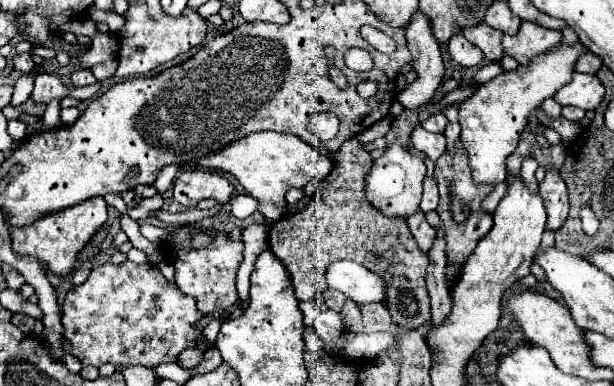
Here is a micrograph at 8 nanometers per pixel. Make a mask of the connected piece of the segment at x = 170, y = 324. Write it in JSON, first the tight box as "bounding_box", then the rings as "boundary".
{"bounding_box":[63,261,203,367],"boundary":[[[105,261],[103,265],[99,267],[93,267],[87,281],[75,289],[71,289],[65,297],[65,303],[63,303],[63,337],[67,337],[71,341],[71,347],[73,347],[73,355],[83,363],[83,365],[93,365],[93,367],[101,367],[103,363],[115,363],[115,365],[145,365],[145,367],[153,367],[153,365],[159,365],[159,363],[165,363],[165,361],[175,361],[177,355],[187,349],[187,347],[193,347],[195,345],[195,339],[199,337],[199,329],[193,329],[193,325],[203,317],[203,313],[197,309],[195,305],[195,299],[189,297],[189,295],[183,295],[179,291],[179,287],[175,283],[169,283],[163,273],[155,267],[155,265],[137,265],[133,261],[125,261],[125,263],[111,263],[111,261]]]}

